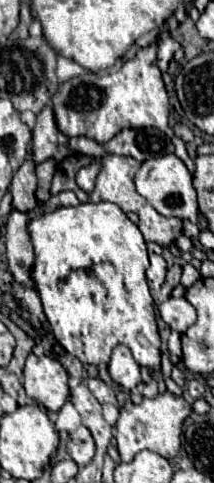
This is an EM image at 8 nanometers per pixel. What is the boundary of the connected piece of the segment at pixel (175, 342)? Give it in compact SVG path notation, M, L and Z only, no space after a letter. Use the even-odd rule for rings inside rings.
M173 331L167 345L169 345L169 357L171 357L171 361L179 363L181 361L181 335Z

